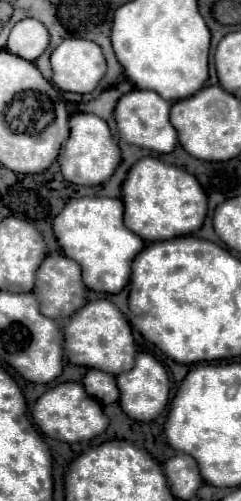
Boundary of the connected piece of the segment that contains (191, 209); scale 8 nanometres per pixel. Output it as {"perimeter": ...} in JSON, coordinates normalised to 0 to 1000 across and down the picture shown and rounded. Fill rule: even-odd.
{"perimeter":[[[589,313],[548,329],[506,369],[506,401],[523,453],[598,481],[689,481],[747,469],[797,469],[838,453],[863,421],[855,385],[822,357],[647,313]]]}

